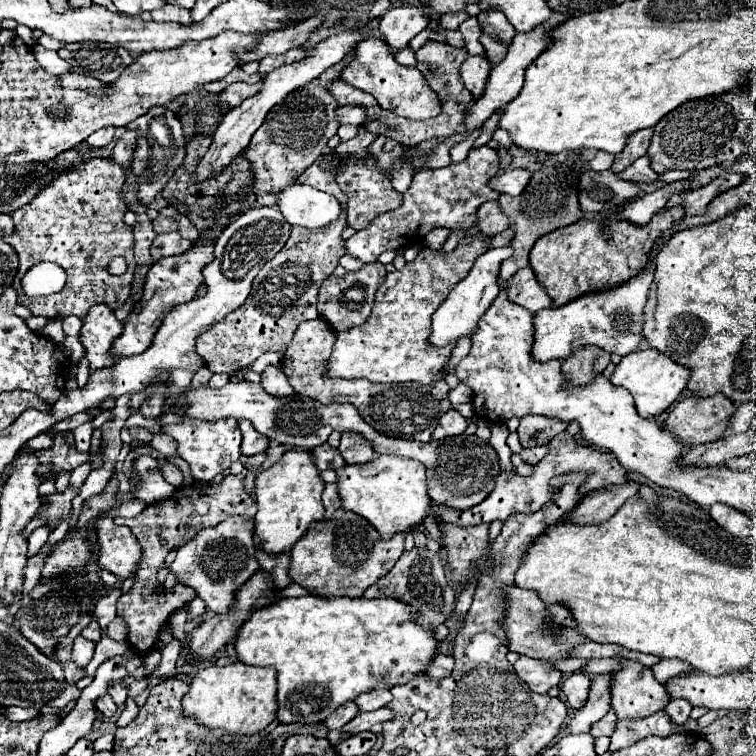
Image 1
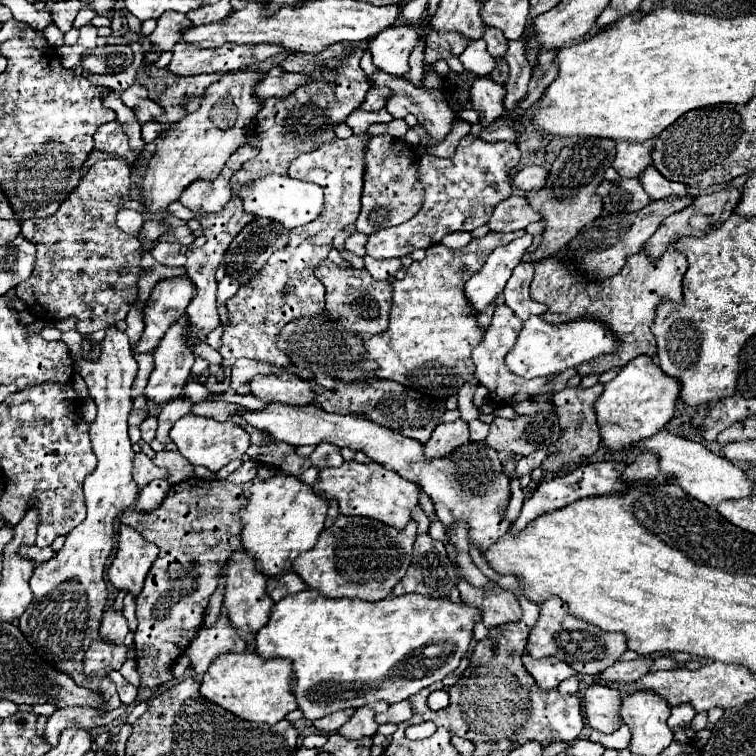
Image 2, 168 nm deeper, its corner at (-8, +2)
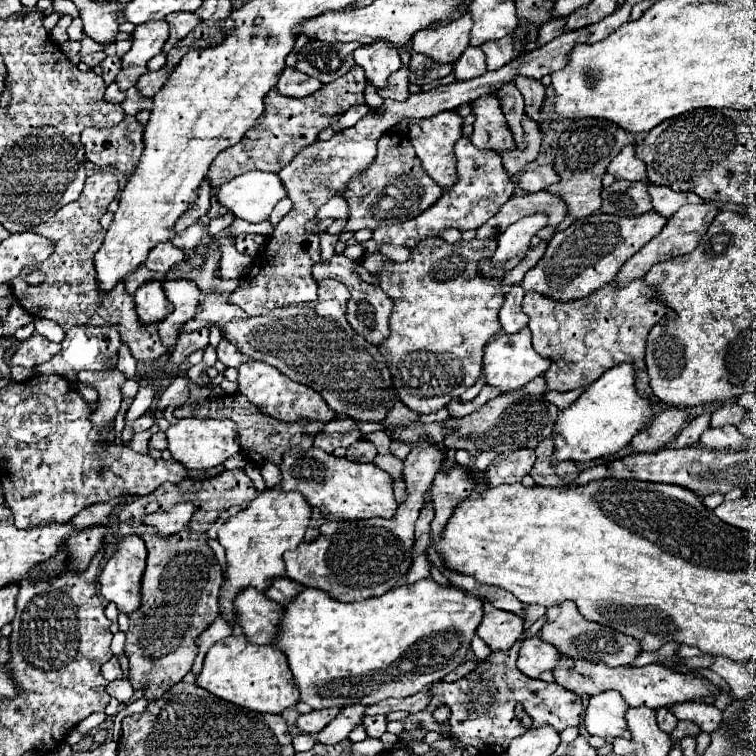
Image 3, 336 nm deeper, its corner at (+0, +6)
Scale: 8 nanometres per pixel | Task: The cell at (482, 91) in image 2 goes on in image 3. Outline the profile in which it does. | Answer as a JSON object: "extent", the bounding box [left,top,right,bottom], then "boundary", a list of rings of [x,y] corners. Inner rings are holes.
{"extent":[470,95,514,153],"boundary":[[[494,95],[482,97],[474,101],[472,109],[476,121],[474,121],[474,133],[470,137],[472,145],[478,149],[494,149],[496,153],[504,153],[514,149],[514,137],[508,129],[506,117],[500,109],[500,101]]]}

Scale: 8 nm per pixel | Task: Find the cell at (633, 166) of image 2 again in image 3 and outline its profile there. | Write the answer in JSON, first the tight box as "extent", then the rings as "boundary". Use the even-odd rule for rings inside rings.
{"extent":[608,145,646,181],"boundary":[[[626,145],[608,165],[608,173],[614,179],[624,181],[644,181],[646,179],[646,165],[634,155],[634,145]]]}

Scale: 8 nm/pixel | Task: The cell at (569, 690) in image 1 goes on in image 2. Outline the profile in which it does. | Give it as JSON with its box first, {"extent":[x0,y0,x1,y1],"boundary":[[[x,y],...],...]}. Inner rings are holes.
{"extent":[584,683,622,733],"boundary":[[[592,683],[584,689],[584,713],[590,727],[612,733],[620,725],[620,703],[622,693],[598,683]]]}

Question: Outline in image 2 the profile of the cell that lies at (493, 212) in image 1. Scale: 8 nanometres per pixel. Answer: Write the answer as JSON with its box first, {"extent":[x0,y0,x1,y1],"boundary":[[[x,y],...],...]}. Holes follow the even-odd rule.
{"extent":[488,195,540,233],"boundary":[[[512,195],[494,207],[488,227],[490,227],[490,231],[508,233],[508,231],[526,229],[534,221],[540,221],[540,215],[526,203],[524,197]]]}

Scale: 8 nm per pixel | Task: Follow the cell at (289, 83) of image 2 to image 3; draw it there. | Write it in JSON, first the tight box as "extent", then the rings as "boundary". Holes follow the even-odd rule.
{"extent":[276,67,324,97],"boundary":[[[286,67],[276,85],[276,89],[288,97],[308,97],[310,93],[316,93],[322,87],[324,85],[318,79],[308,77],[306,73],[300,73],[294,67]]]}

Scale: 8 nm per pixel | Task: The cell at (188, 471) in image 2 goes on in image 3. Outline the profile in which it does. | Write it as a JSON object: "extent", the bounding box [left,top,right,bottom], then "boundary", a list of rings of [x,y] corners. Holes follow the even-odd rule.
{"extent":[128,431,152,453],"boundary":[[[140,431],[140,433],[134,433],[128,445],[130,445],[130,449],[134,449],[136,453],[148,453],[148,443],[150,443],[150,437],[152,437],[152,433],[150,433],[150,431]]]}

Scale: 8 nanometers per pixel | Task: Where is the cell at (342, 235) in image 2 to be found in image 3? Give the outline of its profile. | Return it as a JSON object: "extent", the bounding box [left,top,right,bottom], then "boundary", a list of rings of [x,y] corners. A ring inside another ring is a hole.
{"extent":[322,196,348,218],"boundary":[[[334,196],[322,207],[331,207],[331,217],[348,218],[348,204],[343,197]]]}

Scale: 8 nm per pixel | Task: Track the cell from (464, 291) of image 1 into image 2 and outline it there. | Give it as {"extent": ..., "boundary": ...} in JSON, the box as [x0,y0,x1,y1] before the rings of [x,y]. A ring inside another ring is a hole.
{"extent":[464,235,532,315],"boundary":[[[522,235],[510,241],[508,245],[496,247],[488,255],[484,267],[474,277],[468,279],[468,283],[464,285],[464,295],[476,315],[482,313],[490,303],[494,303],[494,299],[502,293],[504,285],[512,275],[512,269],[520,263],[530,243],[532,243],[532,237]]]}

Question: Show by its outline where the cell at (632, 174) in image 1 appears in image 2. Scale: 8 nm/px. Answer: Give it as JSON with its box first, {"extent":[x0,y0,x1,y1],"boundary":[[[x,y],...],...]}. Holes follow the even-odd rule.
{"extent":[638,165,688,199],"boundary":[[[652,165],[648,169],[644,169],[644,173],[642,173],[642,177],[638,177],[638,181],[642,181],[642,187],[650,195],[650,199],[662,199],[662,197],[670,197],[670,195],[678,195],[678,197],[688,195],[686,185],[676,183],[676,181],[668,181]]]}

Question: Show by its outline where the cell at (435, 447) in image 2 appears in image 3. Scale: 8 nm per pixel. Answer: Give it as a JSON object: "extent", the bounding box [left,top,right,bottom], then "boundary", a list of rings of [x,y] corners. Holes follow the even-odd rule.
{"extent":[284,443,444,603],"boundary":[[[436,443],[416,445],[404,461],[402,477],[406,481],[406,499],[398,505],[394,519],[362,519],[362,521],[326,521],[314,543],[300,543],[298,549],[284,553],[286,577],[292,581],[326,591],[332,599],[352,603],[378,597],[402,585],[412,565],[414,523],[424,507],[424,495],[442,465],[444,453]]]}

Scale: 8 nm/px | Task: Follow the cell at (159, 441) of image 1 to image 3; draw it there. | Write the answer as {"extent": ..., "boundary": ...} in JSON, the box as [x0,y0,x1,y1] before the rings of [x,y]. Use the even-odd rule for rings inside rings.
{"extent":[158,377,190,407],"boundary":[[[176,377],[170,387],[162,393],[158,407],[170,407],[170,405],[180,405],[188,399],[190,391],[188,391],[188,377]]]}

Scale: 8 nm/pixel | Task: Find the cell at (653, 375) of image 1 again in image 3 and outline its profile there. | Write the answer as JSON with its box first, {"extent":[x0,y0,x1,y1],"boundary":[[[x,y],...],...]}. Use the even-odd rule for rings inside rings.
{"extent":[552,363,652,463],"boundary":[[[624,363],[612,367],[598,381],[588,385],[570,407],[560,411],[552,433],[556,441],[552,463],[588,463],[606,455],[614,455],[626,447],[642,427],[646,427],[650,417],[652,405],[648,405],[648,401],[638,395],[634,387],[634,369]]]}

